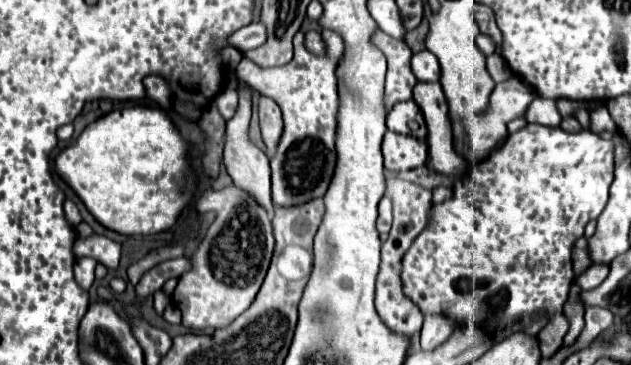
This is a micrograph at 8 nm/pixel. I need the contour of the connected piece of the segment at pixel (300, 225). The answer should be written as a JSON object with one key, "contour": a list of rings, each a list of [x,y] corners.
{"contour":[[[314,198],[304,206],[290,206],[290,208],[276,206],[272,226],[274,232],[280,232],[276,234],[278,248],[284,248],[284,244],[288,242],[296,242],[310,250],[310,242],[320,226],[322,214],[324,214],[324,202],[320,198]]]}

